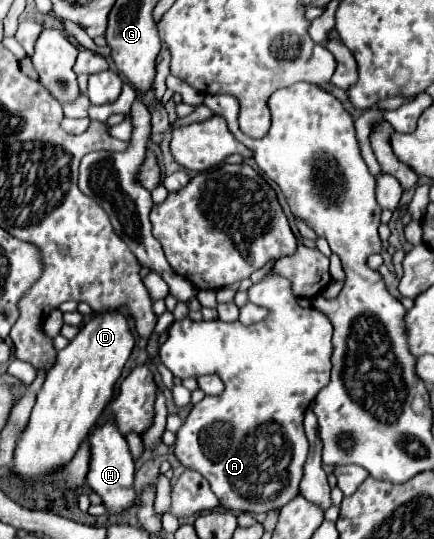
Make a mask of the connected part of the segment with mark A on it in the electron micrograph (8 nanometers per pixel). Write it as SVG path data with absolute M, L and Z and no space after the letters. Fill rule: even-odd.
M272 269L264 275L264 279L260 283L254 283L250 289L248 289L248 300L257 305L270 309L270 315L260 321L260 323L254 323L254 325L242 325L240 321L236 323L224 323L224 321L192 321L192 319L182 319L182 321L176 321L168 333L168 339L166 343L160 347L160 359L162 363L170 369L175 377L181 379L187 377L199 377L208 375L208 373L216 373L222 377L226 389L222 395L218 397L206 397L202 399L200 403L196 403L188 415L188 419L184 421L184 425L180 427L178 435L176 435L176 445L174 445L174 455L176 459L186 465L188 469L192 471L198 471L202 473L212 491L216 493L216 497L220 499L220 505L224 509L230 509L230 511L248 511L248 513L268 513L272 509L280 509L284 507L288 501L292 501L292 497L298 495L298 485L300 485L300 479L302 479L302 467L304 467L304 461L306 461L306 455L308 455L308 441L306 441L306 435L304 435L304 427L302 427L302 419L304 419L304 411L306 407L314 401L314 397L318 395L318 391L322 387L328 385L330 381L330 371L332 371L332 363L330 363L330 355L332 355L332 323L330 319L316 311L316 309L310 309L310 307L300 307L296 303L296 297L292 295L292 287L288 285L288 279L272 273Z

